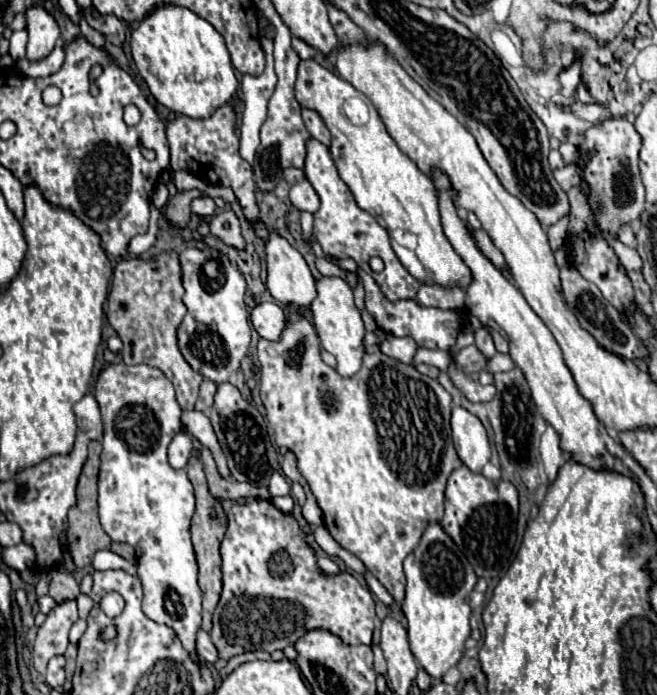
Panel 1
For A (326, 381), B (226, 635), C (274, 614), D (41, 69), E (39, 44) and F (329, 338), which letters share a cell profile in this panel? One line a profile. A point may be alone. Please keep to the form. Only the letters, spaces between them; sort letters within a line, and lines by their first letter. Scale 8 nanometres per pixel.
A
B C
D
E
F

